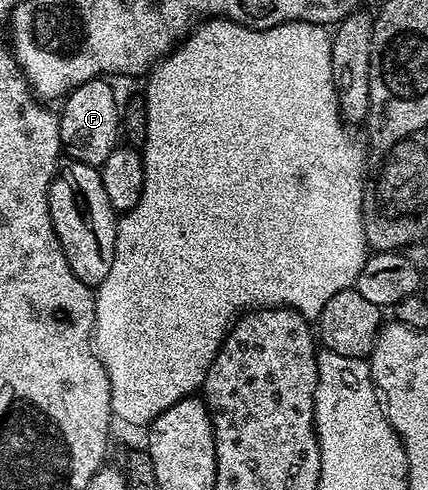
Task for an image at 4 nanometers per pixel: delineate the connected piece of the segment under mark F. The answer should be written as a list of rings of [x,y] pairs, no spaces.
[[[105,78],[84,81],[75,91],[65,96],[58,115],[62,150],[70,159],[101,168],[120,143],[120,99],[114,96]]]

